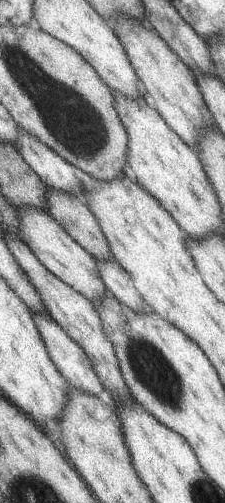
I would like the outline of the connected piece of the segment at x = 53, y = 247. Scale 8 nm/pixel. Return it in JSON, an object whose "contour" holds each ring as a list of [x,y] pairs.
{"contour":[[[21,208],[19,221],[20,237],[43,267],[46,267],[63,283],[83,294],[94,305],[107,297],[108,293],[101,279],[96,259],[85,251],[85,248],[81,247],[48,212],[35,208]]]}

